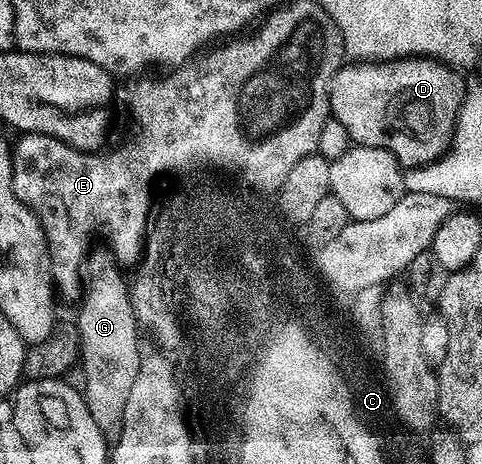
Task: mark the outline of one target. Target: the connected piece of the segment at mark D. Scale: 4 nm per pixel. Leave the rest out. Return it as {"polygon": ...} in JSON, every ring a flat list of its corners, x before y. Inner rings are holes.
{"polygon":[[416,55,382,62,351,62,340,68,337,75,331,80,331,116,337,122,341,122,341,126,345,126,345,130,349,130,351,139,356,145,364,148,384,148,389,150,398,158,399,163,404,166,429,164,432,160,439,159,447,151,451,143,451,137,455,134,455,122,459,119,459,111,463,105,465,91,465,80,462,80,459,76,462,75,452,68,450,64,445,64,436,58,420,58]]}

